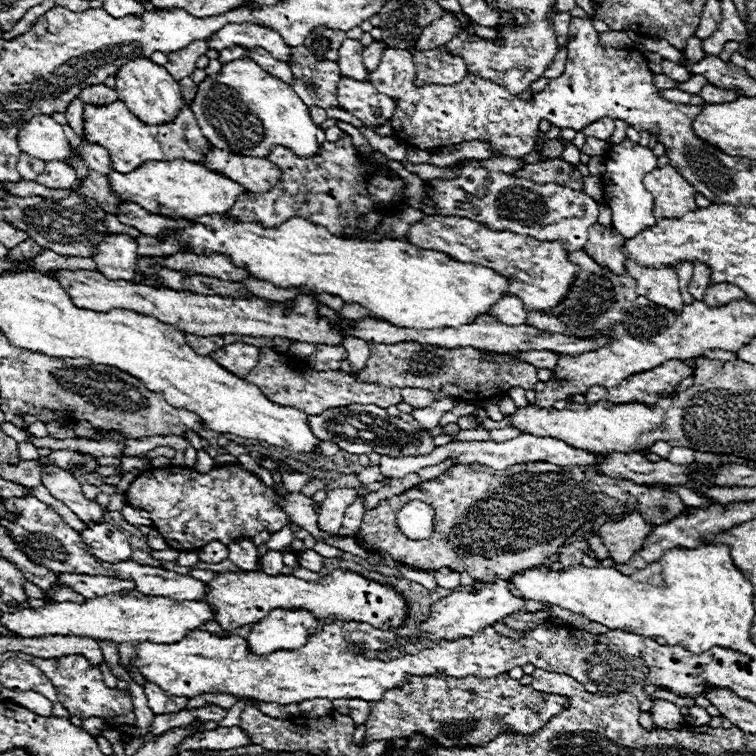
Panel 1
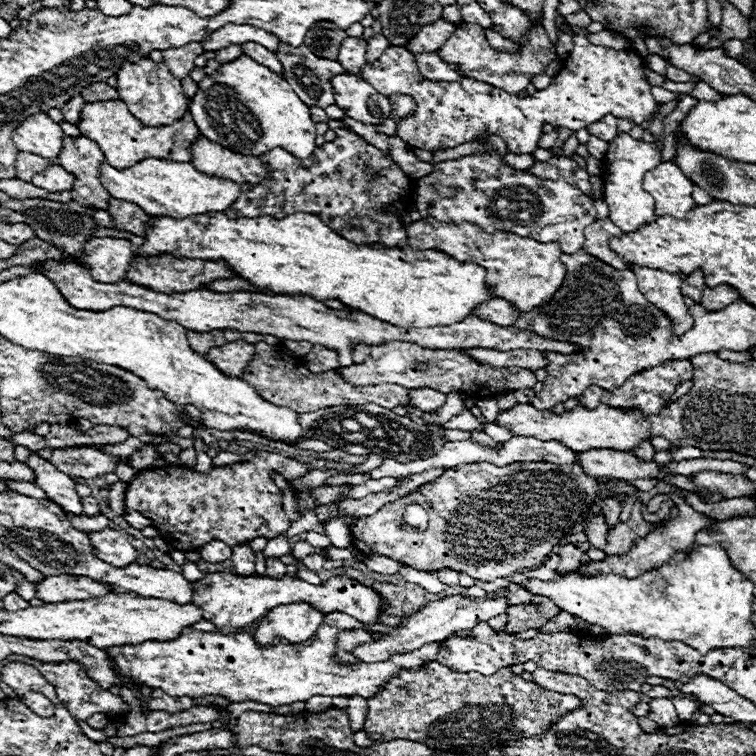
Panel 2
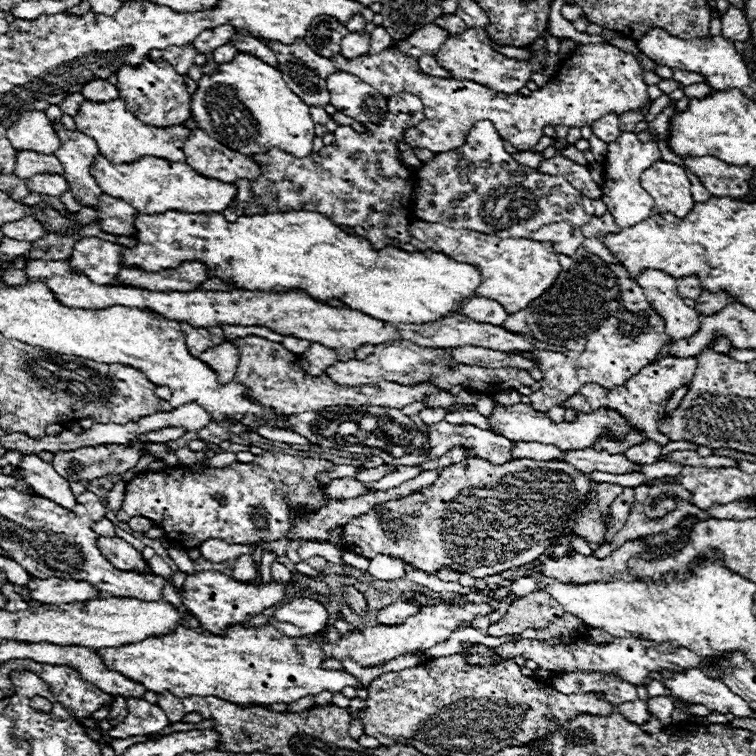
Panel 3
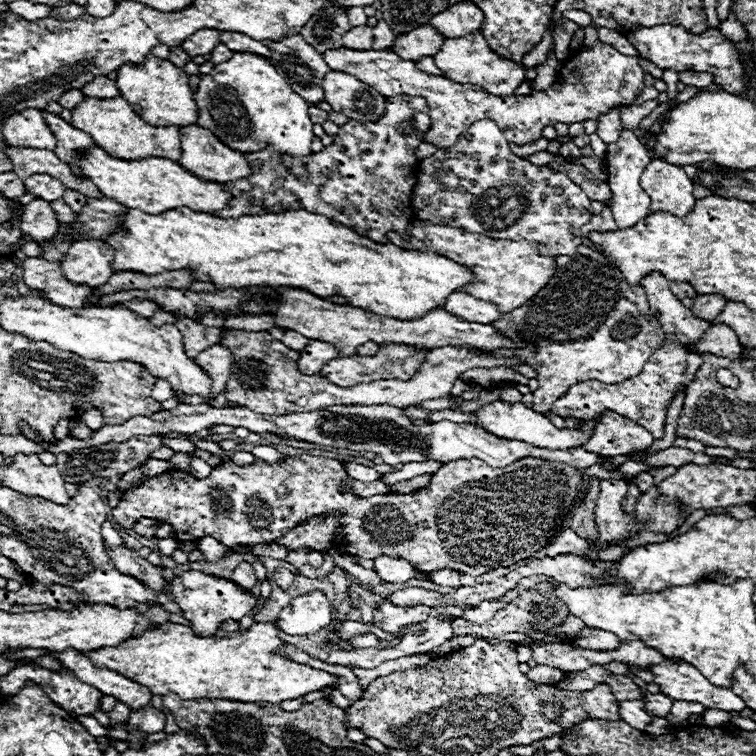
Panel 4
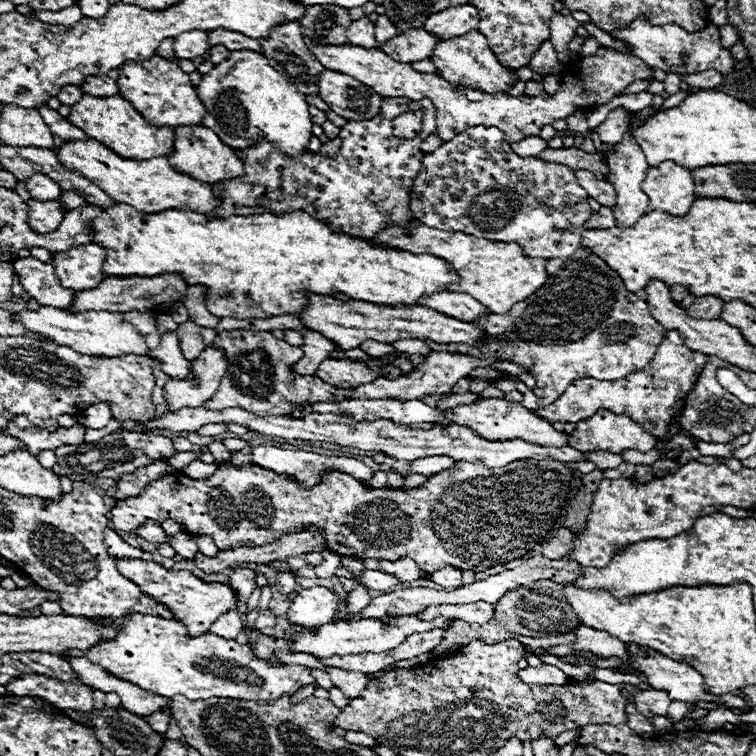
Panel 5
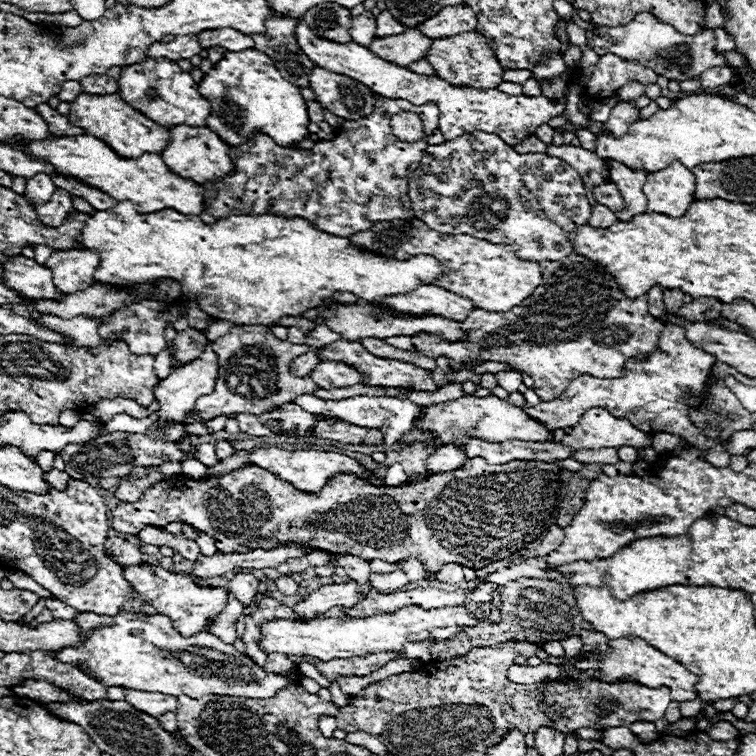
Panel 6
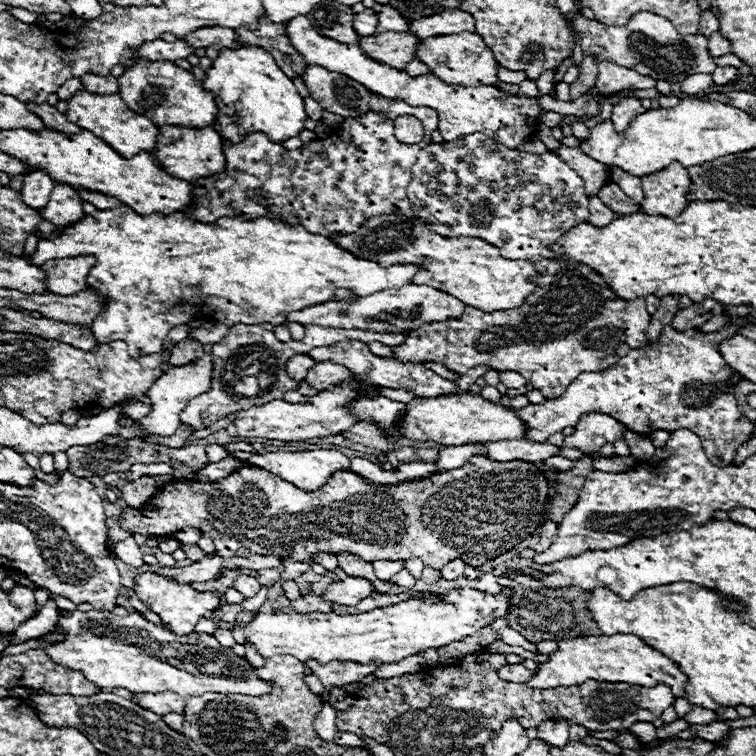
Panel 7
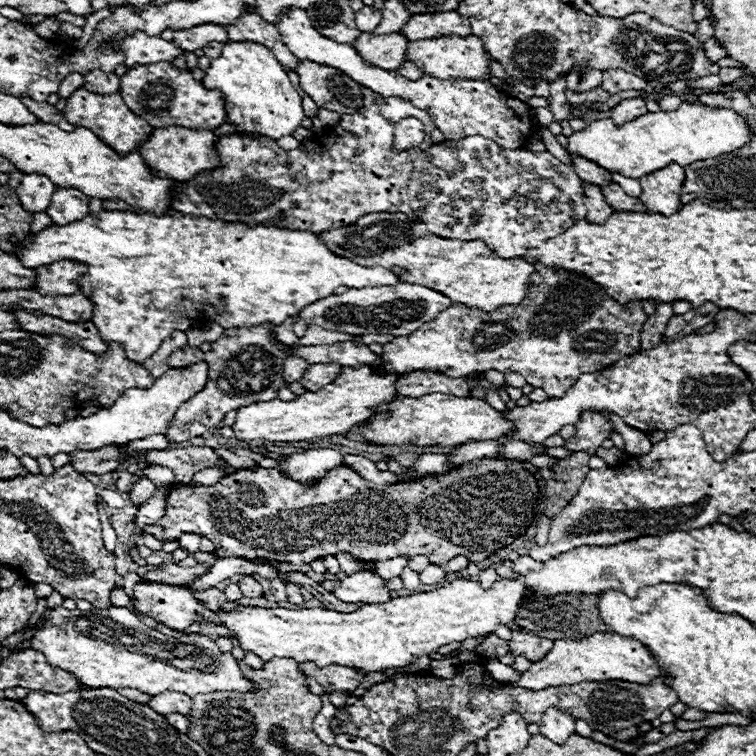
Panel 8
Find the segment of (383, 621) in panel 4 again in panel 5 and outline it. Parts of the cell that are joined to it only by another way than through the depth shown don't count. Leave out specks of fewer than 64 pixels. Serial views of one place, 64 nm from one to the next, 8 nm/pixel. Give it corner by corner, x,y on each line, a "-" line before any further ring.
480,601
478,604
430,606
419,612
419,618
432,620
437,615
442,615
448,619
461,619
469,623
482,624
489,621
492,614
494,614
494,606

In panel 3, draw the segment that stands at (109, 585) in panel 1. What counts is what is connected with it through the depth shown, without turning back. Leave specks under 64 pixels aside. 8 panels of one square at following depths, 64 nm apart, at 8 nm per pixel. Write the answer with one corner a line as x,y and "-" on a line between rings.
32,578
26,584
26,588
30,592
30,600
40,604
70,604
98,598
98,590
92,588
88,582
74,582
74,580

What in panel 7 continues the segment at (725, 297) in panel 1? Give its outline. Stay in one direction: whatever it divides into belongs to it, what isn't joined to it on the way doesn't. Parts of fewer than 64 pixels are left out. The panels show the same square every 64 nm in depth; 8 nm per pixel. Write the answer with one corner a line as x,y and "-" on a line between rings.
706,298
698,304
692,304
690,308
684,308
680,310
674,320
672,320
672,328
678,330
678,332
686,332
686,330
692,330
692,328
698,328
702,324
706,324
710,318
714,318
716,314
722,314
722,304

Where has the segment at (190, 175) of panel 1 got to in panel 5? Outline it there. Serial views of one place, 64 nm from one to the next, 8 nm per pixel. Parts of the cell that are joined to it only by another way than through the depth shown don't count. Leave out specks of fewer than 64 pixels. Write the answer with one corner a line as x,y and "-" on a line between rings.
94,138
88,140
76,140
70,144
64,144
62,148
52,148
54,154
58,154
58,160
66,164
66,168
74,168
74,172
82,172
88,180
94,180
98,188
102,188
112,200
126,202
134,206
138,212
162,212
168,208
174,210
190,210
206,214
214,210
220,200
214,198
210,184
198,182
186,174
176,172
166,158
148,158
148,160
128,160
114,154
110,148
100,144

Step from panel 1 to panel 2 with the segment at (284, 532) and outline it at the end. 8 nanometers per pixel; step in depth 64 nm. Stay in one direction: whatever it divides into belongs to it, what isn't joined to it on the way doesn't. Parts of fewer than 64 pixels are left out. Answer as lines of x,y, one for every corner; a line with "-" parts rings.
278,536
278,538
274,538
274,540
268,540
268,544
266,544
266,548
264,548
264,558
268,560
270,556
284,556
284,554
288,554
290,552
290,544
288,544
288,540
286,540
286,536

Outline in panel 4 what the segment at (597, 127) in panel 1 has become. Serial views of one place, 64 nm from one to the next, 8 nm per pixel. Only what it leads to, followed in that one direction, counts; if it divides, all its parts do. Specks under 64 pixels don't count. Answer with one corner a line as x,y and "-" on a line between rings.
618,108
610,110
606,116
600,116
596,134
598,134
606,144
612,144
614,140
618,140
618,138
620,138
620,132
622,132
622,120
620,120
620,110
618,110

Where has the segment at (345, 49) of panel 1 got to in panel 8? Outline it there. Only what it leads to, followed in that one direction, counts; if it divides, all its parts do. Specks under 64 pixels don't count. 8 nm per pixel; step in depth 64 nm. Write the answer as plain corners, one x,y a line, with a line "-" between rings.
364,6
360,12
356,12
356,24
360,32
372,32
380,24
382,12
374,6

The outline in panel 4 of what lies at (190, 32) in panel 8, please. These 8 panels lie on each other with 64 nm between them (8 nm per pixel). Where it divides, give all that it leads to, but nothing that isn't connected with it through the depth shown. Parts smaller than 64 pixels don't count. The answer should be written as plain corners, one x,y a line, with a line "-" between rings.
222,32
222,44
226,44
232,52
254,52
258,56
264,56
264,58
270,58
270,50
254,40
254,38
248,38
248,36
242,36
240,32

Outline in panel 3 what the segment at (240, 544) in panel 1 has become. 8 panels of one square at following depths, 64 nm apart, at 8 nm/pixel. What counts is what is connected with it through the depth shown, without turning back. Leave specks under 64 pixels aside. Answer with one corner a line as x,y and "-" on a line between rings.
240,556
234,562
232,578
238,580
238,582
254,582
258,578
258,572
256,572
252,556

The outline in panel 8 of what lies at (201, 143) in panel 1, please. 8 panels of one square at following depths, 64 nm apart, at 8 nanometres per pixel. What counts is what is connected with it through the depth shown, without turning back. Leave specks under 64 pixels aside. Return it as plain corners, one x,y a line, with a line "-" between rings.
80,88
78,92
72,92
72,96
68,96
66,100
68,100
68,104
64,108
66,120
70,120
70,124
74,124
74,126
84,126
84,128
92,130
100,140
104,140
104,144
114,148
118,154
128,154
128,152
136,150
136,146
152,134
152,126
144,118
140,118
132,110
128,110
128,106
124,104
120,94
104,96
104,94
94,94
86,88

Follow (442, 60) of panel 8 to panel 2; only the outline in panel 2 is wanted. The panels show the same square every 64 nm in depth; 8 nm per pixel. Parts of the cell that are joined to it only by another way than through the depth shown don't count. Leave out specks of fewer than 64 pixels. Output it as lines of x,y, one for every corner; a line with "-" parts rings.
464,24
454,32
454,36
450,36
450,40
446,40
446,44
438,50
438,54
444,56
446,64
454,64
462,68
462,76
470,76
474,80
486,80
486,84
494,84
496,88
502,88
504,92
510,94
518,94
520,90
526,90
532,78
536,74
542,74
546,66
556,58
556,50
542,26
532,28
522,38
518,54
508,54
494,50
492,46
486,46
486,42
482,42
482,32
472,32
472,24

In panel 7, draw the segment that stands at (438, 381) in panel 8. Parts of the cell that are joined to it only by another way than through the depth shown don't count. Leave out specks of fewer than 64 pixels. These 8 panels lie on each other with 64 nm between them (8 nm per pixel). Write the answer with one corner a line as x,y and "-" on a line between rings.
342,340
338,344
332,346
320,346
320,348
312,348
310,352
306,352
314,362
334,362
334,364
342,364
346,368
350,368
354,374
366,378
368,382
374,382
378,386
386,386
386,388
394,388
394,390
406,390
412,392
416,396
440,396
440,394
452,394
458,390
458,384
454,380
446,380
442,376
438,376
436,372
424,368
424,366
414,366
414,364
400,364
392,358
382,358
370,352
370,348
364,342
356,342
356,340

